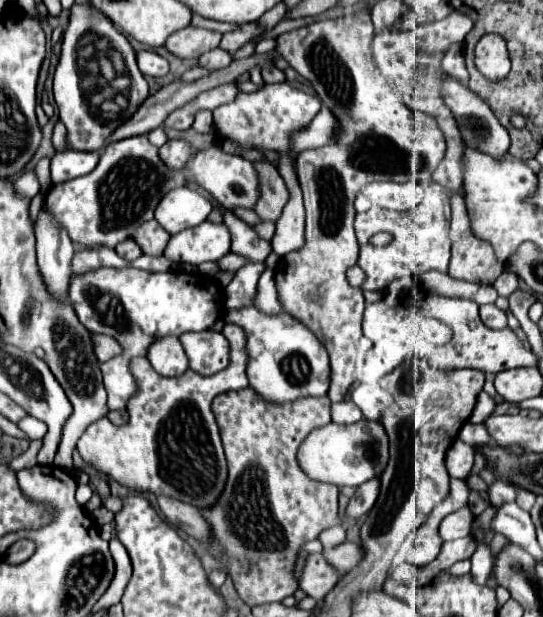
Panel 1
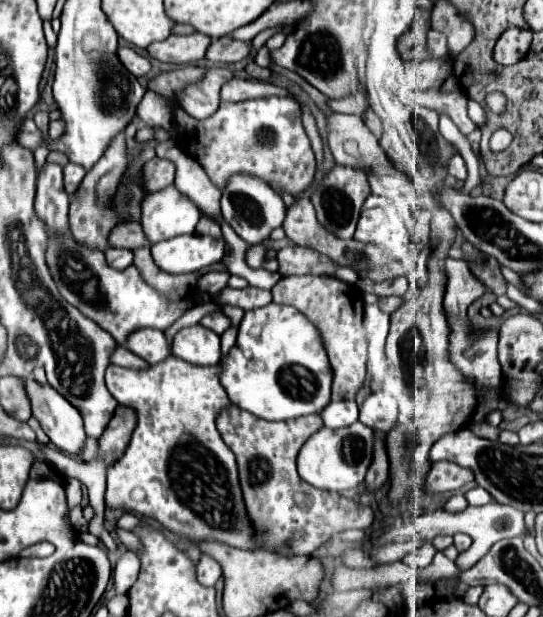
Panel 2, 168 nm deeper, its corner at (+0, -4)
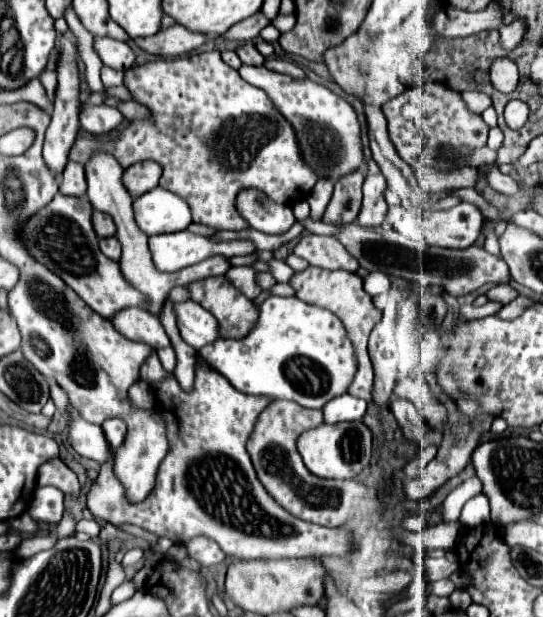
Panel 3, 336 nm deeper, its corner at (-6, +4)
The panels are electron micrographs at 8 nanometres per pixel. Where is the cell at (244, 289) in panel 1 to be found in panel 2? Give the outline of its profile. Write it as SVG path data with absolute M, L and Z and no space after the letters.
M256 244L250 246L247 250L247 264L252 268L259 268L263 262L263 255L260 252L266 252L266 249L263 245Z

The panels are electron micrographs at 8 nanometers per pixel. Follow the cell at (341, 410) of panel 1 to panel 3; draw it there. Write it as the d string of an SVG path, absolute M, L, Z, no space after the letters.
M349 393L339 395L337 399L331 399L325 407L325 423L341 423L341 421L357 421L365 415L367 401L353 397Z

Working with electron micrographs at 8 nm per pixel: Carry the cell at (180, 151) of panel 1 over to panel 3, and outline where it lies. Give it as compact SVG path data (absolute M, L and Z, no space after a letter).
M141 161L125 169L123 185L133 197L139 197L141 193L147 193L149 189L159 185L161 173L163 173L163 167L157 161Z

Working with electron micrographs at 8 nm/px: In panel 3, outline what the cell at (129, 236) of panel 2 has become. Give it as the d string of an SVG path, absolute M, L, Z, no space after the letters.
M95 211L93 213L93 227L99 237L113 237L115 235L115 223L111 221L111 217L107 217L107 213Z

